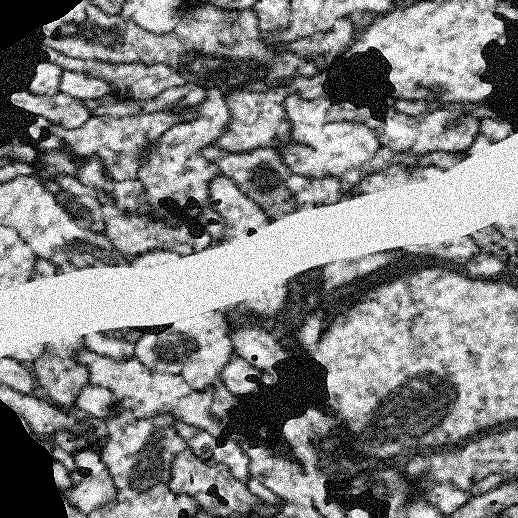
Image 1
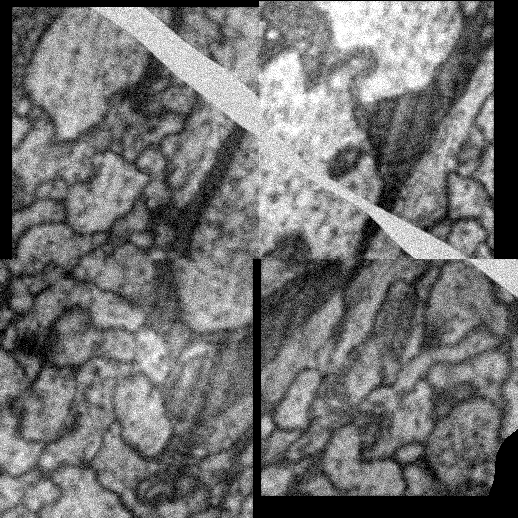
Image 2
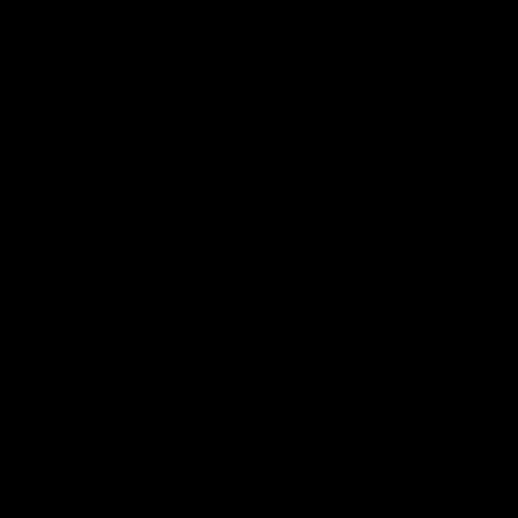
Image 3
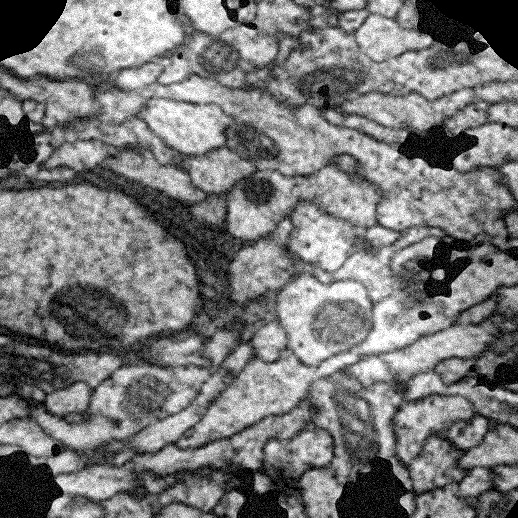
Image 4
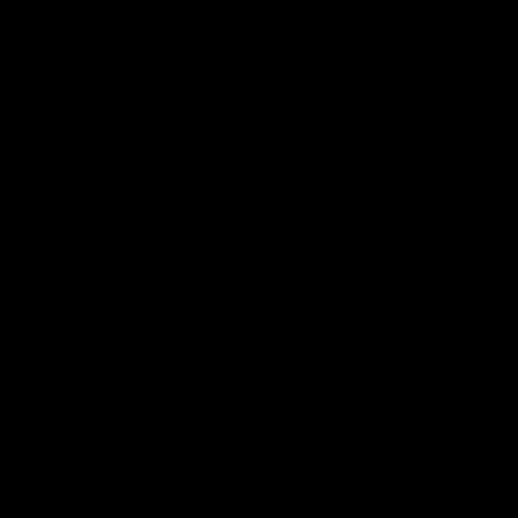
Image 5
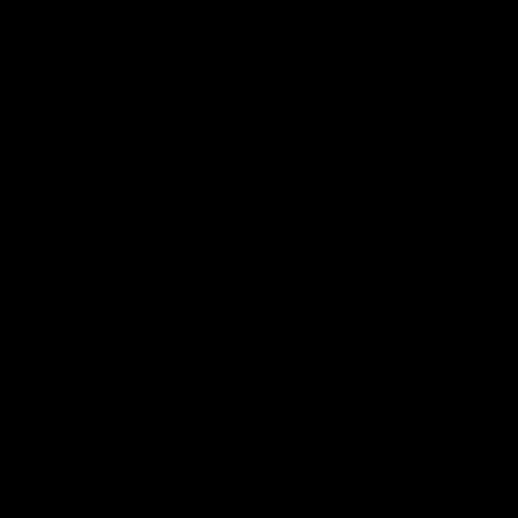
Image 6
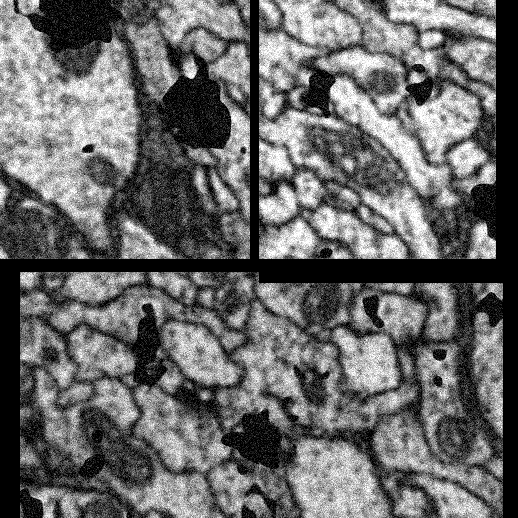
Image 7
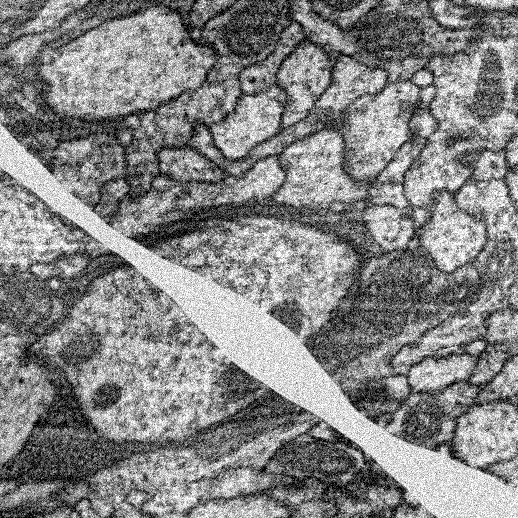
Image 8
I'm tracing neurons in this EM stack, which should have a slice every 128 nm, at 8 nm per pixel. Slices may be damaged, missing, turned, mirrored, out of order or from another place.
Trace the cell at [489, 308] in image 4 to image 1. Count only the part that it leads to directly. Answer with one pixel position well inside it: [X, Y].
[60, 376]

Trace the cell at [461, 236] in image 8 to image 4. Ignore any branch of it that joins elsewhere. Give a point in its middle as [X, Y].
[321, 321]

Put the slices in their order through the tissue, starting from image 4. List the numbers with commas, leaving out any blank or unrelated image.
4, 1, 7, 2, 8

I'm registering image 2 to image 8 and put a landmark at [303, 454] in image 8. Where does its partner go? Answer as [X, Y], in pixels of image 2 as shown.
[394, 332]

